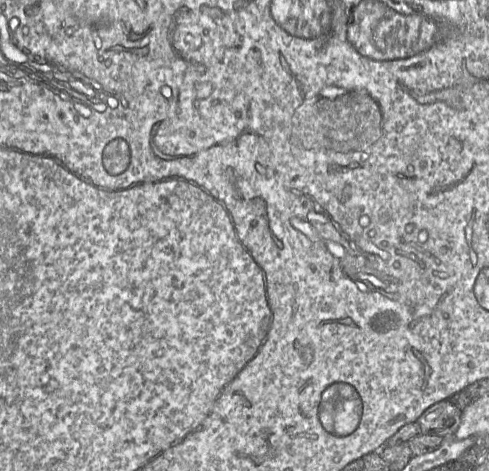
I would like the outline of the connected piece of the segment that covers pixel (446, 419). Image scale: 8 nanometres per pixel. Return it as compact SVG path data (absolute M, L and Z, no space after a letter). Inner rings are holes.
M448 399L437 402L417 419L420 433L443 438L453 436L460 424L461 415L462 411Z

